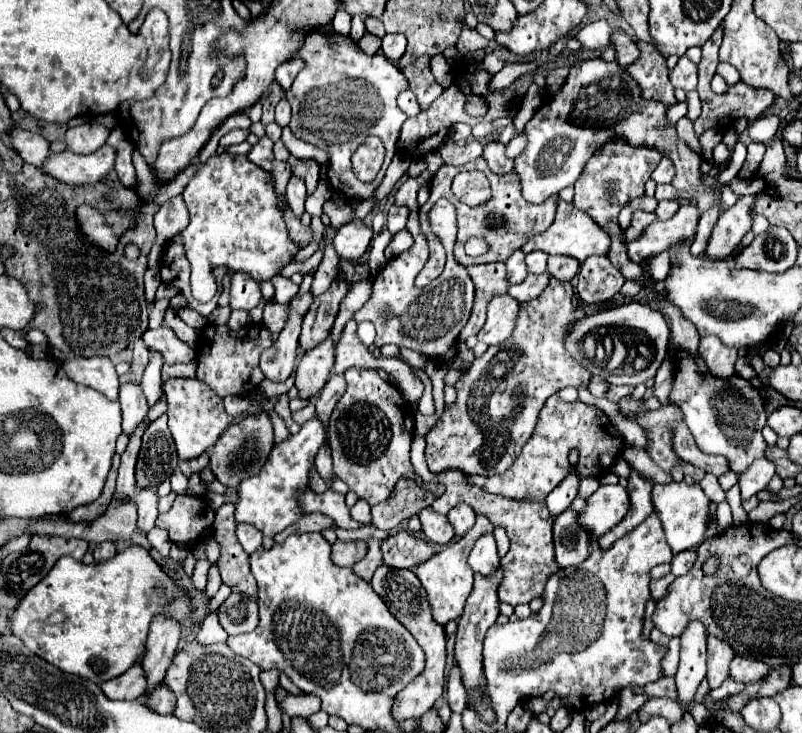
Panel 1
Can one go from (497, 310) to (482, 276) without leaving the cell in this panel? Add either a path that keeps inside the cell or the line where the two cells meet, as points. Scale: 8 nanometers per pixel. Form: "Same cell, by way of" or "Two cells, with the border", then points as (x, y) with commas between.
Two cells, with the border (477, 336), (477, 334), (482, 330), (482, 327), (484, 327), (485, 325), (487, 319), (487, 308), (490, 304), (490, 301), (494, 297), (508, 294)

